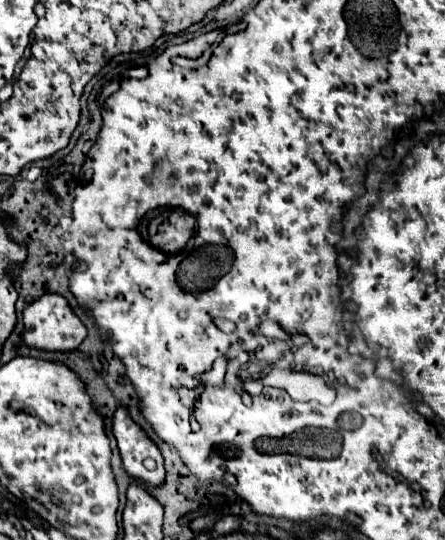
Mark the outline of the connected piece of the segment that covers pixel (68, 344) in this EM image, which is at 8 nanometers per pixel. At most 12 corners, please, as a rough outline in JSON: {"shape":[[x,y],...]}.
{"shape":[[45,294],[23,310],[23,342],[69,352],[87,336],[67,300]]}

